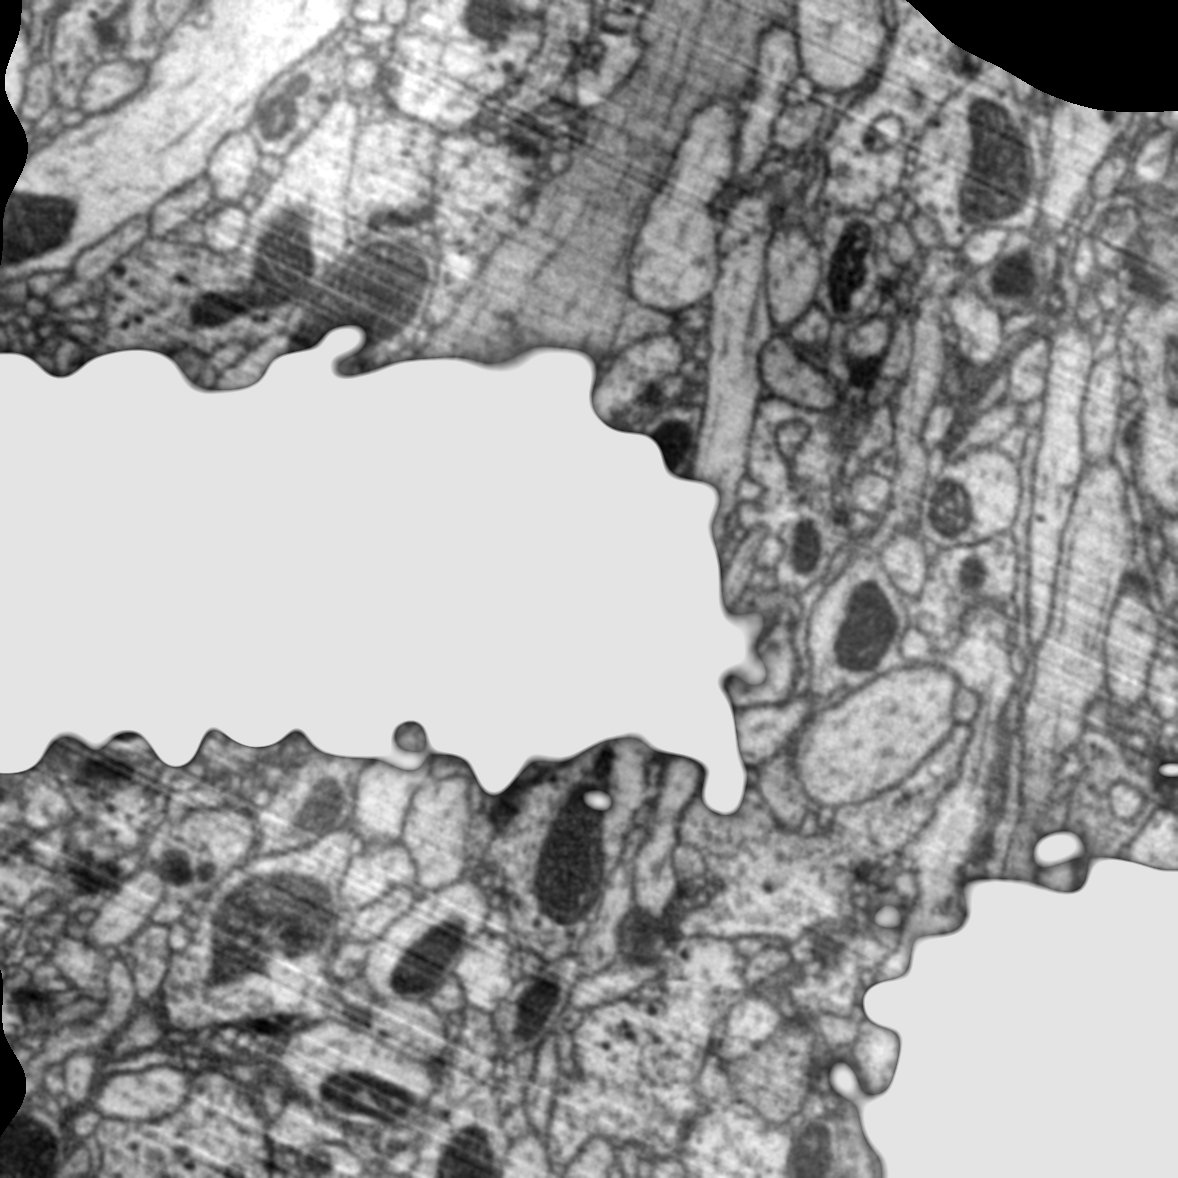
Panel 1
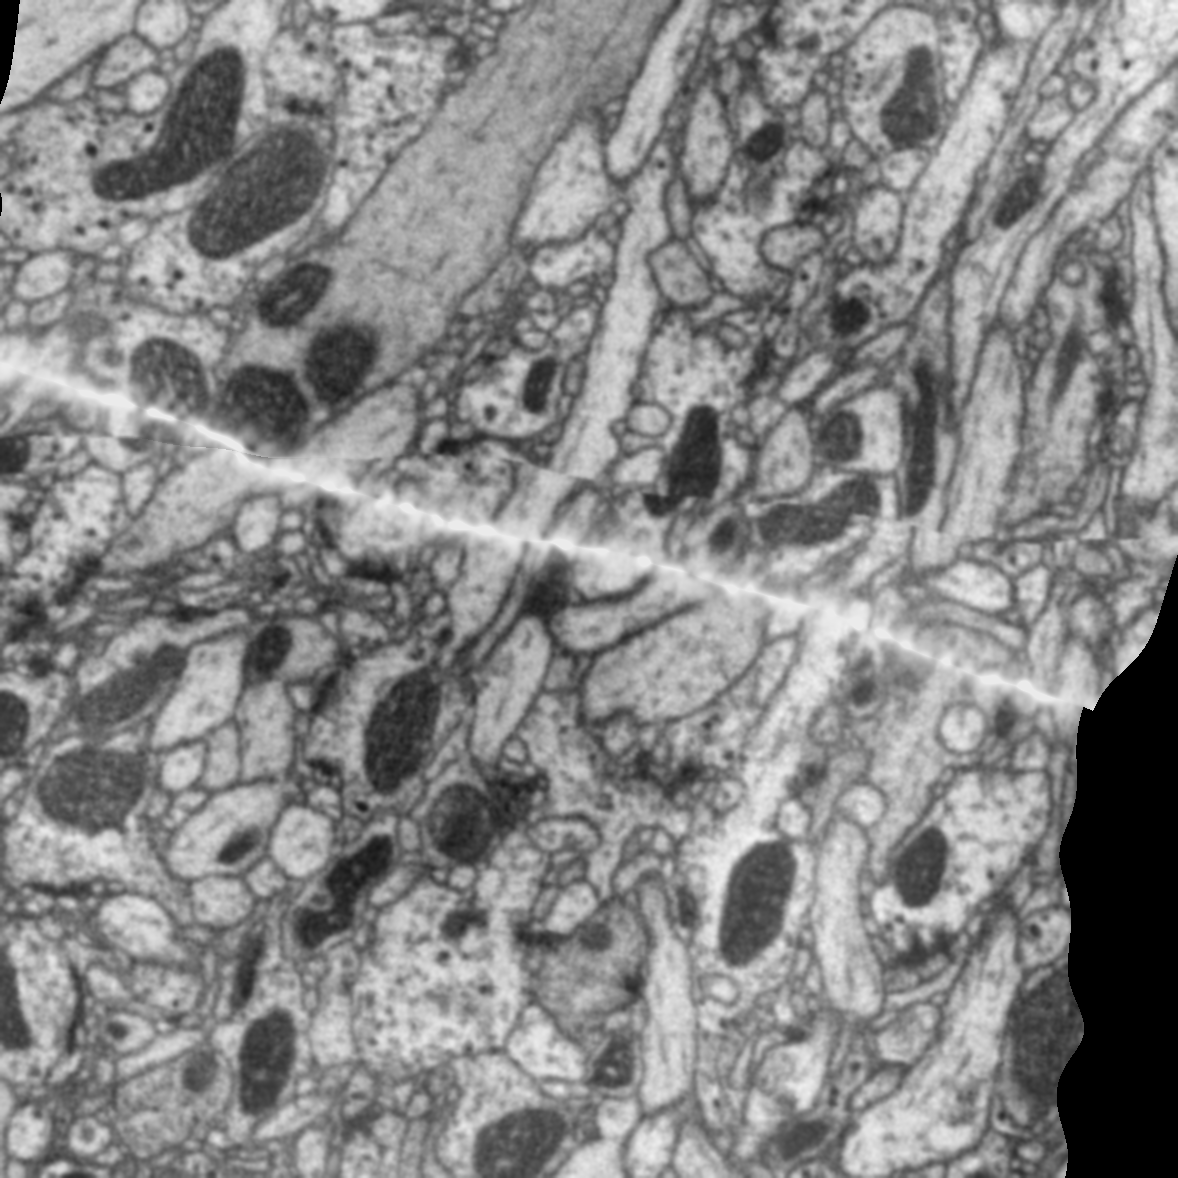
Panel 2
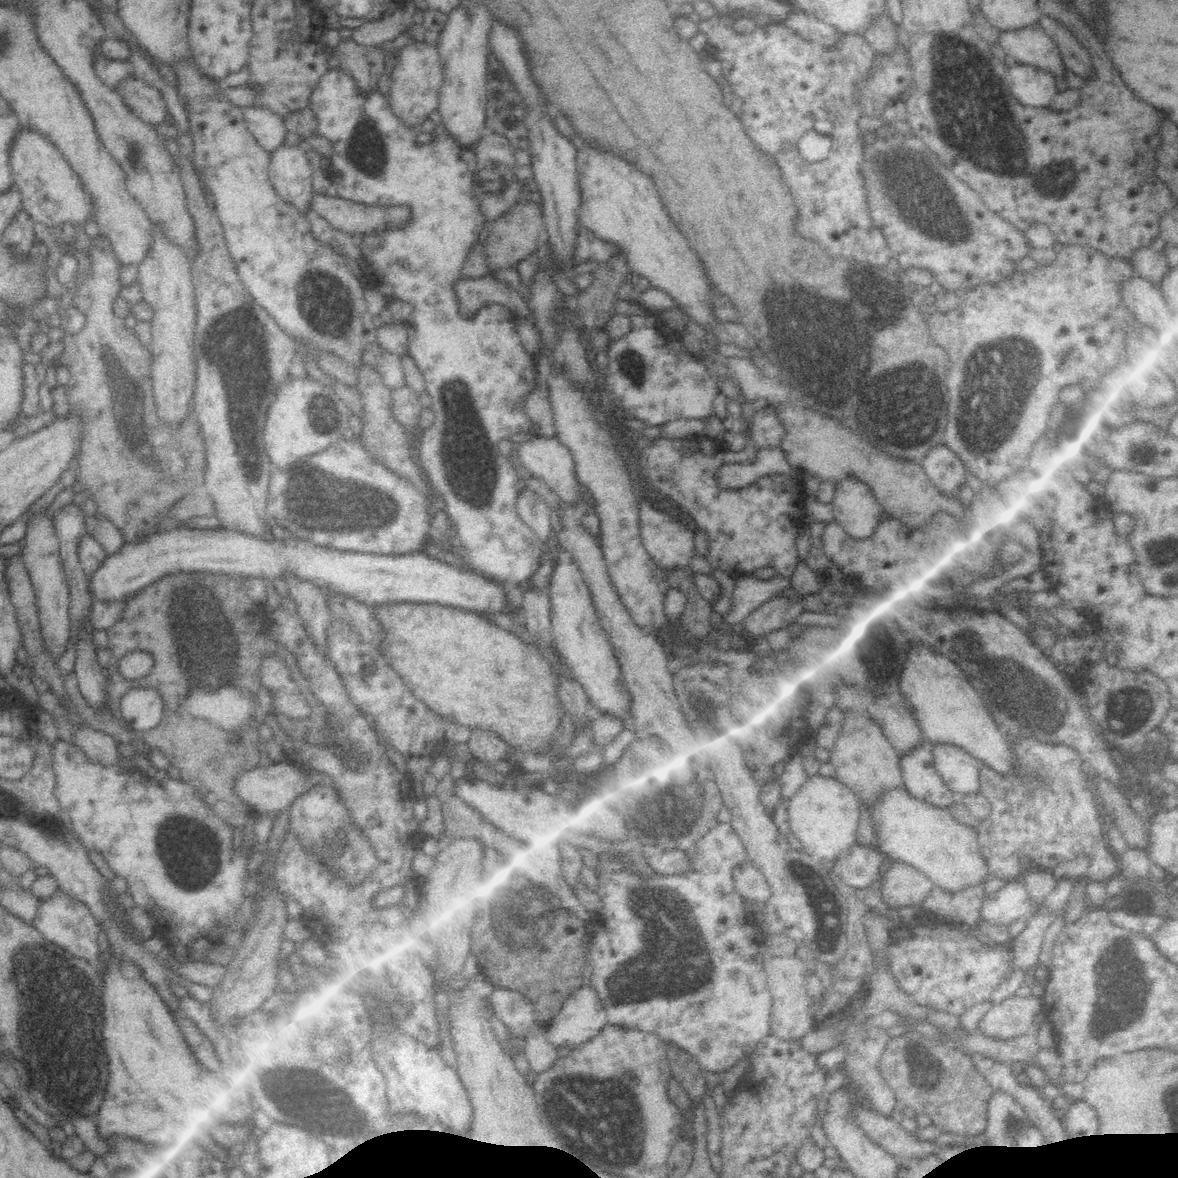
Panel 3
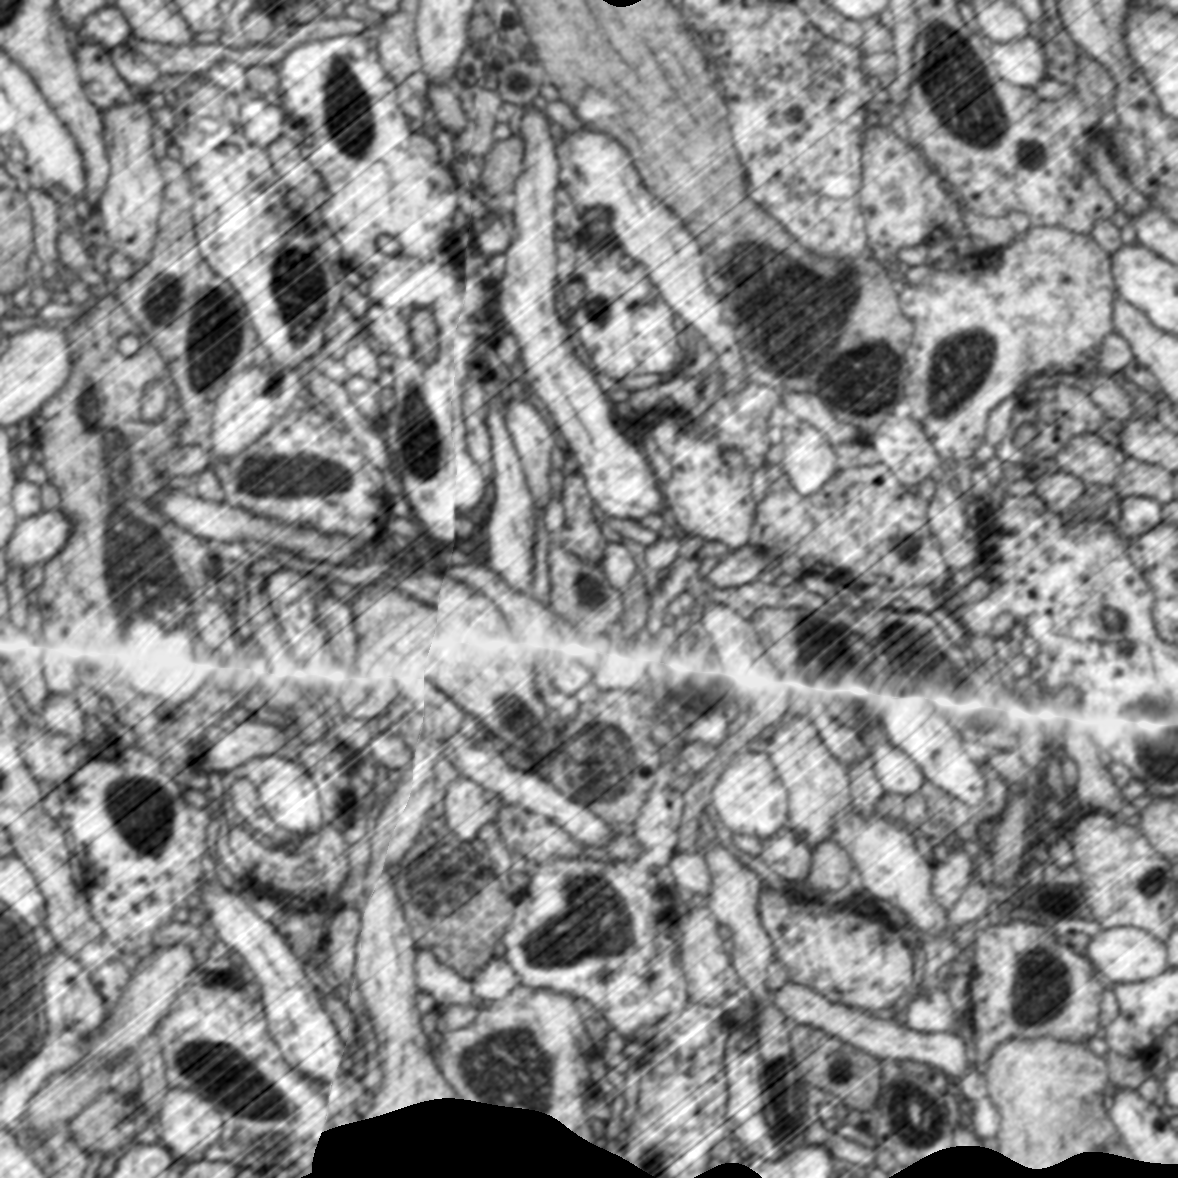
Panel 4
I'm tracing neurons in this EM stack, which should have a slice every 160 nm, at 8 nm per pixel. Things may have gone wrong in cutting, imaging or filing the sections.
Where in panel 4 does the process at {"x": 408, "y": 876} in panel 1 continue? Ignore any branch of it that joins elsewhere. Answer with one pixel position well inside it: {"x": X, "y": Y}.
{"x": 898, "y": 774}

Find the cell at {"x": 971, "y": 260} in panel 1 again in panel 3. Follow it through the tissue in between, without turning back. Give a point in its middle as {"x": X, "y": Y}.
{"x": 270, "y": 132}

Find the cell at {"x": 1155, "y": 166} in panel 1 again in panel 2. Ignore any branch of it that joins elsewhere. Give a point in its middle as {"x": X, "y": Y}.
{"x": 1052, "y": 115}

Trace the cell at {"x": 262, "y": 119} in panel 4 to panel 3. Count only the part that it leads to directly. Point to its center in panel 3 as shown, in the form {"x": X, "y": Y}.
{"x": 291, "y": 173}

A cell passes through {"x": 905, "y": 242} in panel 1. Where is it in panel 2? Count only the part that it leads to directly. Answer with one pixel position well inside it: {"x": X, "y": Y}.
{"x": 815, "y": 114}

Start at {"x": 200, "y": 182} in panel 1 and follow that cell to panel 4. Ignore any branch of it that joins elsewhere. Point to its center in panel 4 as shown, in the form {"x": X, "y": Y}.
{"x": 1002, "y": 20}

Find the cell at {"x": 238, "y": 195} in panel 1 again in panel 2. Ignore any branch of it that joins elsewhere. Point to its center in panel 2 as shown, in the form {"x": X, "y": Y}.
{"x": 161, "y": 21}

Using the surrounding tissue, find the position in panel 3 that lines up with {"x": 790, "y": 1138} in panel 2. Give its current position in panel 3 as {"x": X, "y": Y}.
{"x": 325, "y": 1103}

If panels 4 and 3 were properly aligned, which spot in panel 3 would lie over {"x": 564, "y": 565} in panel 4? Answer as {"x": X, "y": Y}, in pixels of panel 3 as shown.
{"x": 618, "y": 616}

